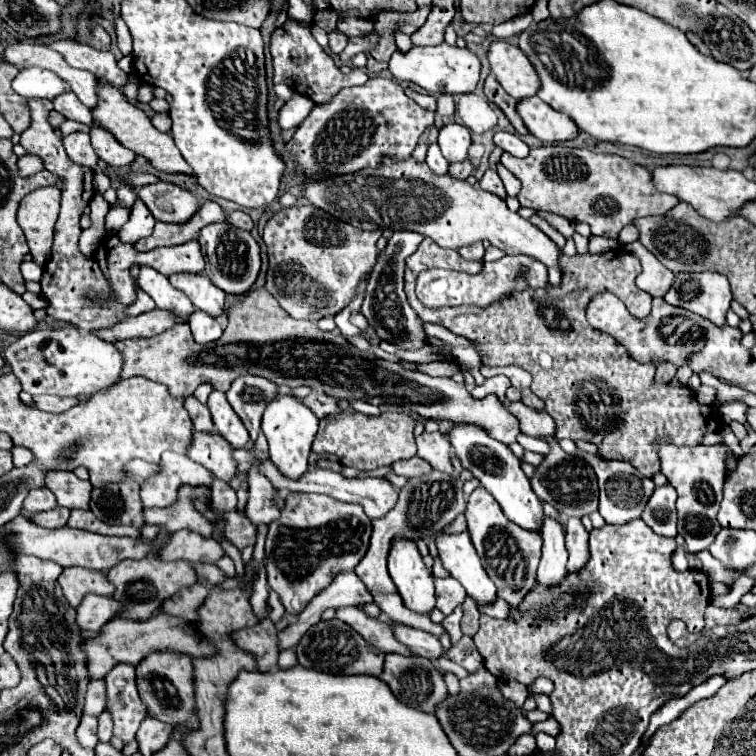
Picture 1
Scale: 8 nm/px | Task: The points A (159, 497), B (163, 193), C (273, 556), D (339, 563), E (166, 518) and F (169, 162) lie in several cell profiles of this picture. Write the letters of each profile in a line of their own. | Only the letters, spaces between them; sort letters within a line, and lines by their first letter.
A
B
C D
E
F

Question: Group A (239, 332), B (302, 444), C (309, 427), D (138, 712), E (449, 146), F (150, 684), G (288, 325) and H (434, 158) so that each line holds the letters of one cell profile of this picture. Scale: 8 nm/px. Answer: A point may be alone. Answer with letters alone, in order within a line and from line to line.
A G
B C
D
E
F
H

